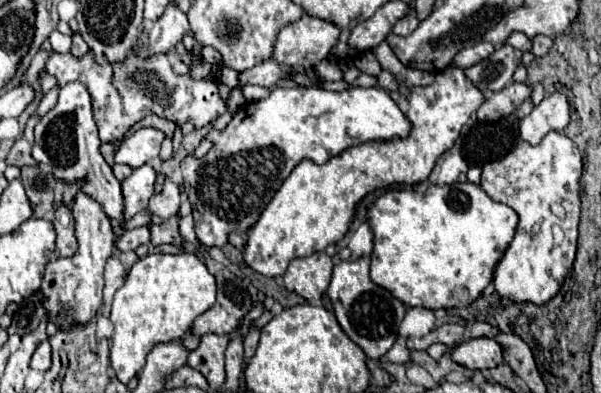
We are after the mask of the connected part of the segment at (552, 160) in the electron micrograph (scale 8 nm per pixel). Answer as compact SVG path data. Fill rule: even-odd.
M549 132L537 146L521 140L505 158L483 166L481 188L489 198L511 206L519 214L515 238L493 276L499 296L513 302L545 304L559 292L577 250L581 170L583 162L575 142L559 132ZM553 206L561 206L563 214L555 214ZM555 224L563 230L561 242L553 238L551 228Z

